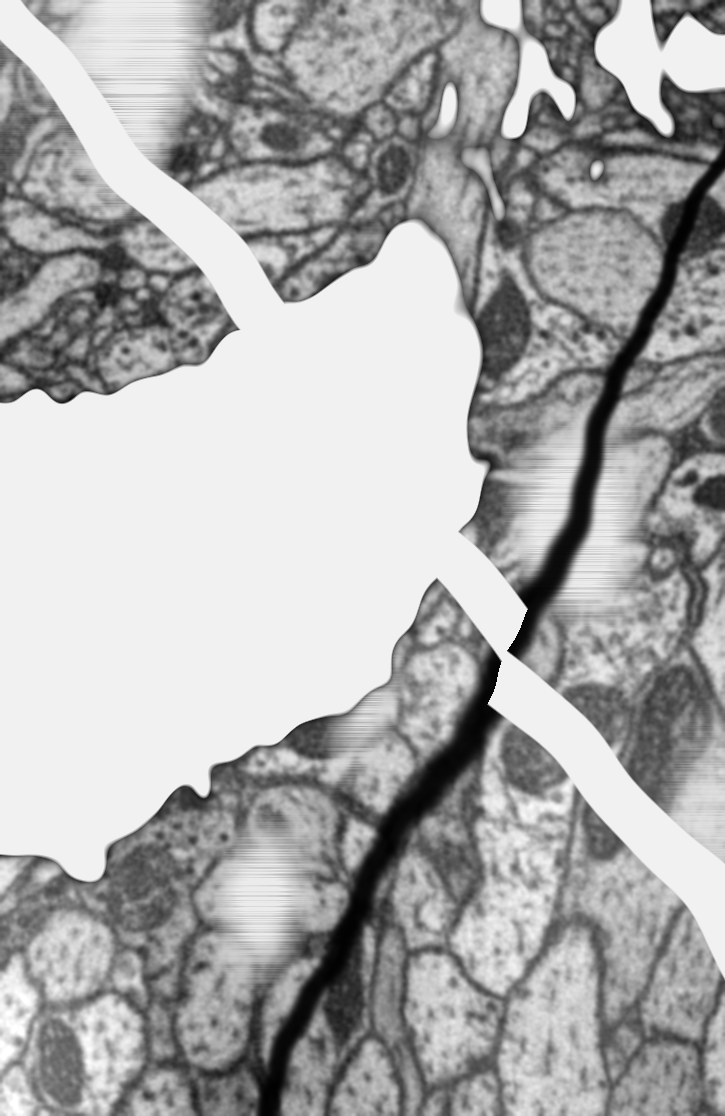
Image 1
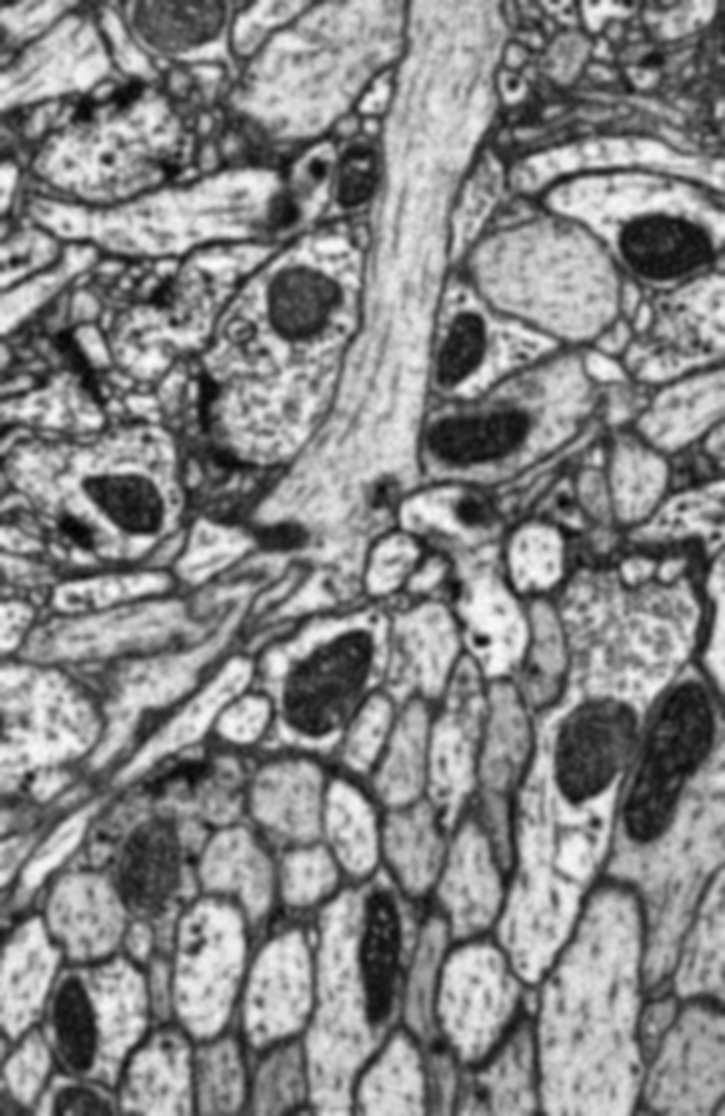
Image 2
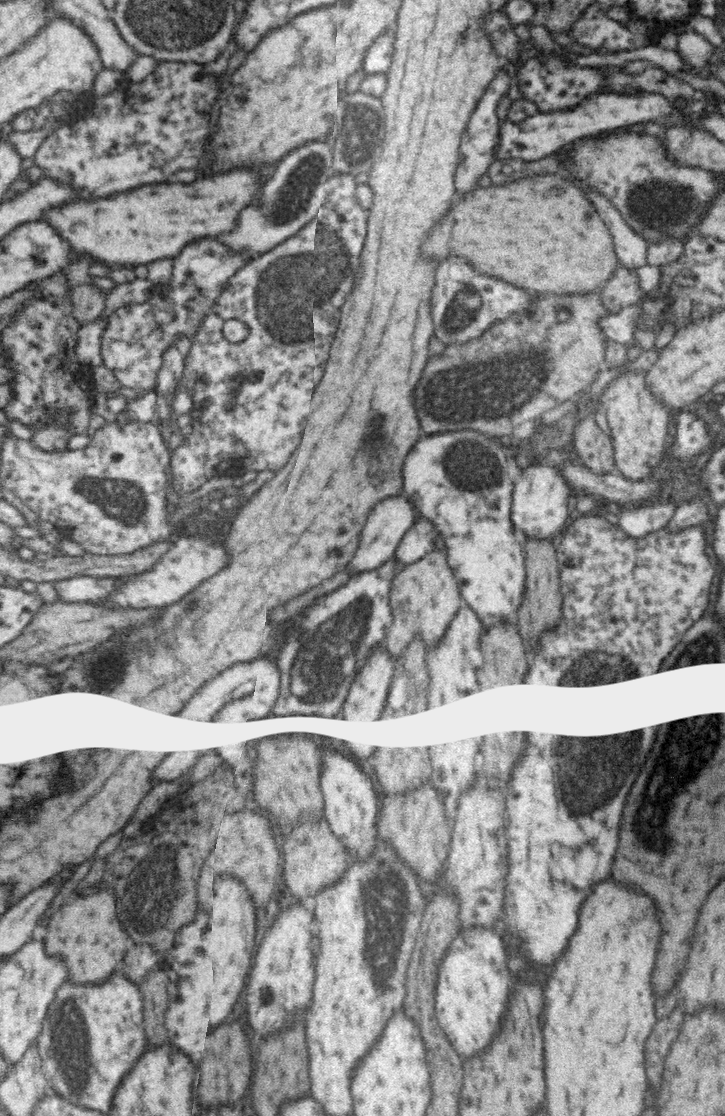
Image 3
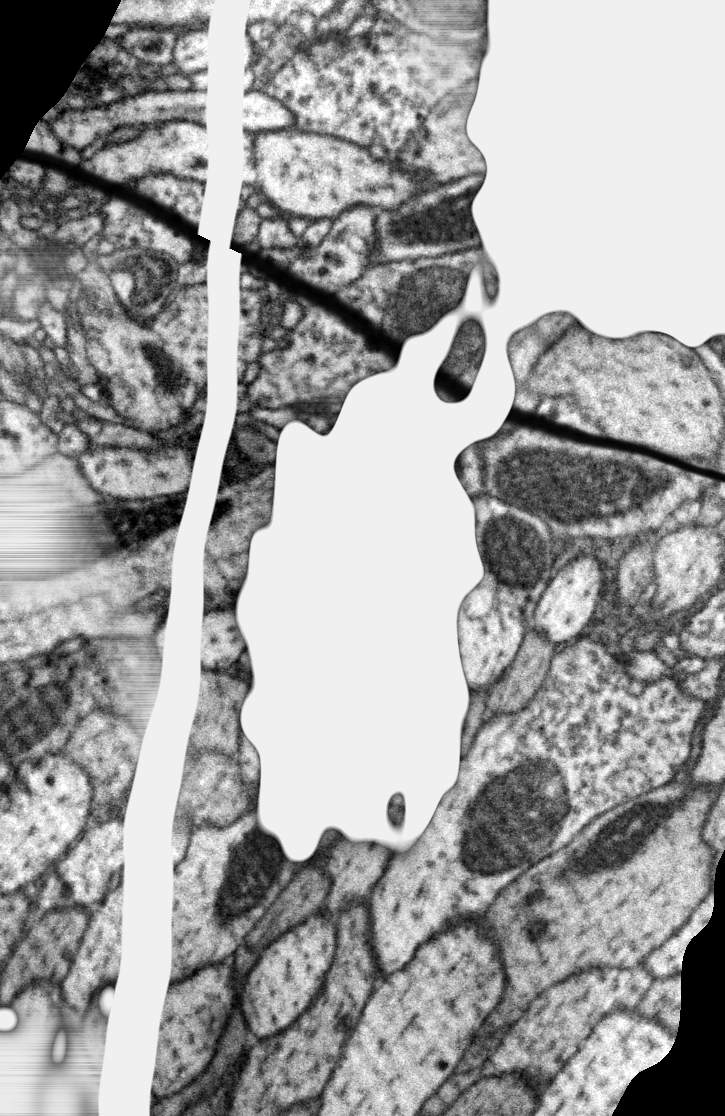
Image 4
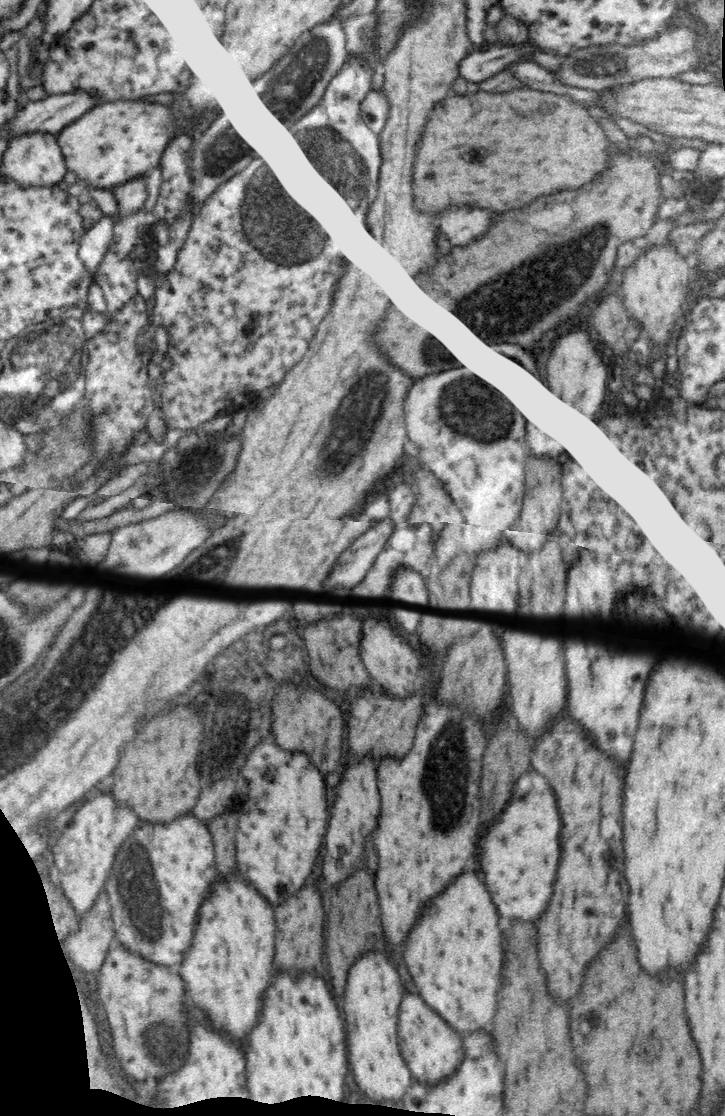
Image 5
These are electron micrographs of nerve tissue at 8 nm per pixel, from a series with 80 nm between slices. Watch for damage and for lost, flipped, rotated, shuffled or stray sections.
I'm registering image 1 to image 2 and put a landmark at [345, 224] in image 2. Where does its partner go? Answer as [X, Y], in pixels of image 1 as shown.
[378, 214]

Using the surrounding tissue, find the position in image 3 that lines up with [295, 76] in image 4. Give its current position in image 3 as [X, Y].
[72, 147]

